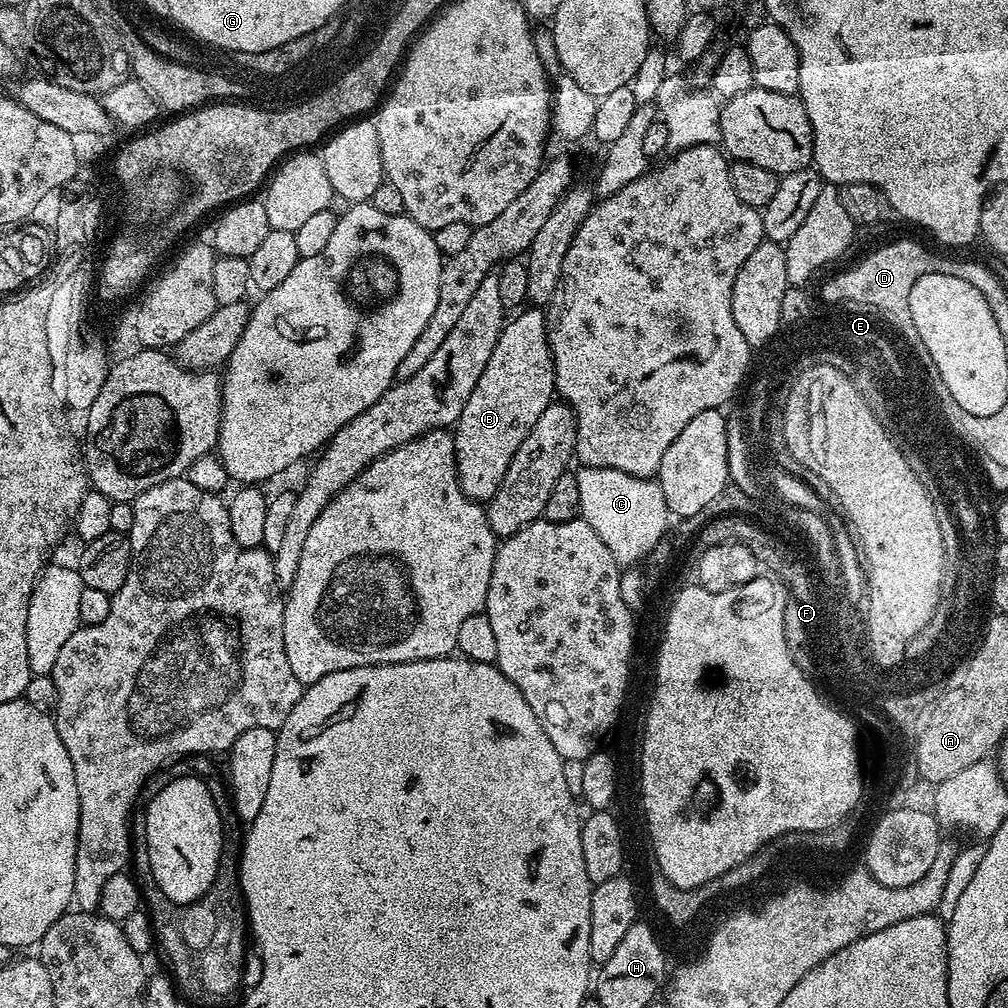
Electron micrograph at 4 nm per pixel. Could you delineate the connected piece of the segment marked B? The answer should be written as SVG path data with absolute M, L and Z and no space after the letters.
M528 306L513 316L502 328L490 360L454 425L460 485L477 502L490 501L502 486L518 446L556 396L556 367L548 345L545 313L539 307Z

